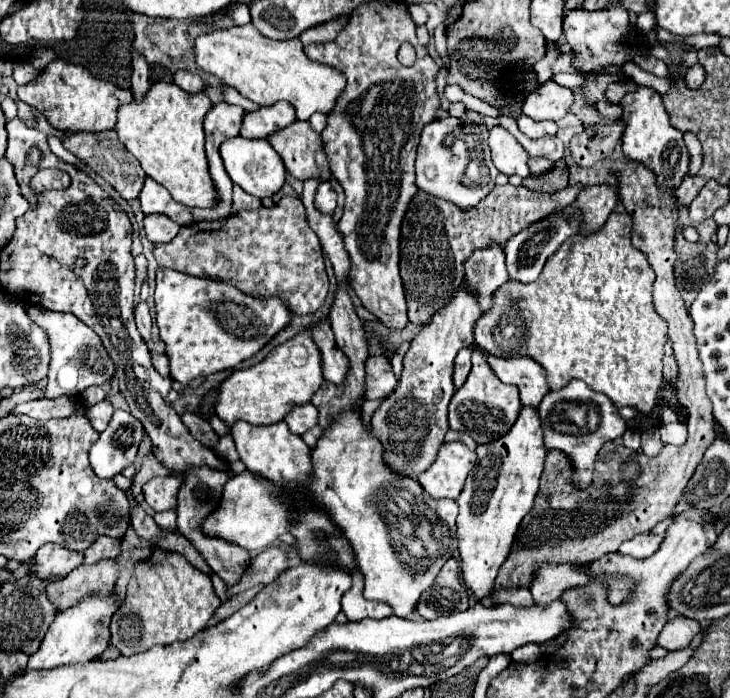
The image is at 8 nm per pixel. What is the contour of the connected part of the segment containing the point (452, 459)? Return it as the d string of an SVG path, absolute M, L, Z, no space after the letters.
M462 441L444 443L434 465L422 473L422 477L418 477L418 483L434 499L458 499L474 463L476 453L470 451Z

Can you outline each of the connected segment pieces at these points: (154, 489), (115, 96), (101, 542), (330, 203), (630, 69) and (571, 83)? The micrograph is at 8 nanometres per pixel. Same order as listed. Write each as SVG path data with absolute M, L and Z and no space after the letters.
M170 475L170 477L154 477L150 479L144 487L144 499L148 501L148 505L154 511L166 511L166 509L174 509L176 507L176 495L178 495L178 487L180 487L180 477Z
M54 59L48 67L28 85L18 87L18 97L44 113L48 123L60 131L108 131L116 125L118 105L132 99L130 89L120 89L110 81L96 79L86 67Z
M100 537L96 539L86 551L84 551L84 563L96 563L100 559L106 559L106 557L118 557L120 555L120 549L122 549L122 541L120 539L114 539L114 537Z
M322 181L316 193L316 205L322 213L334 213L336 209L336 193L328 181Z
M627 62L622 67L623 72L629 75L636 84L652 87L655 91L660 93L660 86L670 86L668 78L657 77L652 73L642 70L633 62Z
M560 73L552 76L552 80L559 85L568 87L569 89L576 87L578 91L585 81L593 81L597 79L596 74L584 75L580 73Z

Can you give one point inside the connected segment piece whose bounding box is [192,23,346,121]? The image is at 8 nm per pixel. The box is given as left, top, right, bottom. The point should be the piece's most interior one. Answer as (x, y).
(264, 70)

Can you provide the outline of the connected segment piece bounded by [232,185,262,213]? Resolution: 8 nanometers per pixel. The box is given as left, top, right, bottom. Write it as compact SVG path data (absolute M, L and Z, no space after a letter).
M234 185L234 197L232 197L232 201L234 201L234 205L232 205L234 213L236 213L236 211L242 211L242 209L258 209L258 207L262 205L258 197L252 197L250 193L246 193L246 191L244 191L242 187L238 187L238 185Z

